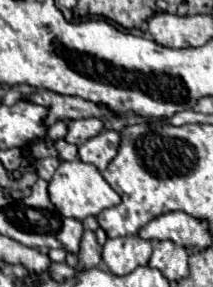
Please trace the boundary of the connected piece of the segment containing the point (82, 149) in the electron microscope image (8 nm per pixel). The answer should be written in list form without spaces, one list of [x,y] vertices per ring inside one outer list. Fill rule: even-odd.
[[[106,129],[106,131],[98,133],[96,137],[88,139],[86,143],[82,143],[78,147],[78,157],[84,163],[96,165],[100,171],[104,171],[108,167],[108,163],[116,157],[118,143],[120,143],[120,133]]]

